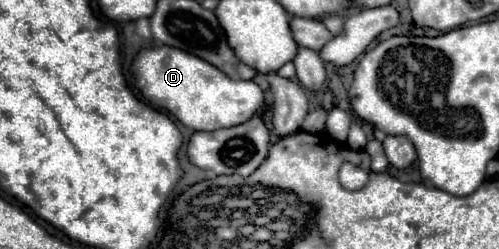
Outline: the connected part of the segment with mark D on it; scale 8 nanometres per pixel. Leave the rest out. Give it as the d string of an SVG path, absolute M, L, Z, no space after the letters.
M153 46L141 50L131 72L137 80L137 88L155 108L169 112L193 130L231 128L251 120L265 106L265 94L253 80L231 80L219 68L213 68L213 64L179 48Z

